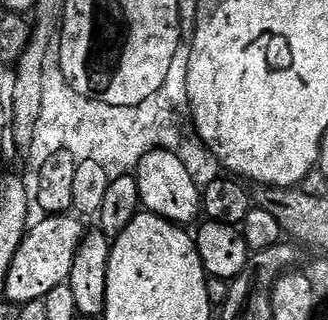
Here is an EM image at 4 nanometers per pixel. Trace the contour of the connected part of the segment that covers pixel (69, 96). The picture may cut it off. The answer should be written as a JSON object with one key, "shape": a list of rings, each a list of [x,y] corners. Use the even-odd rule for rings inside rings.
{"shape":[[[52,33],[49,37],[48,48],[40,53],[38,75],[43,78],[40,89],[40,116],[33,127],[32,141],[28,148],[30,154],[30,171],[36,173],[48,161],[48,157],[58,152],[66,151],[75,162],[95,161],[99,163],[109,179],[133,174],[141,161],[150,151],[170,151],[178,153],[184,161],[185,168],[199,188],[206,187],[219,176],[220,168],[217,160],[212,158],[201,144],[188,143],[184,147],[184,137],[178,125],[174,109],[171,105],[182,105],[185,102],[187,87],[188,62],[191,60],[191,45],[184,39],[177,46],[176,54],[172,57],[171,68],[164,79],[164,84],[148,101],[142,102],[136,109],[140,118],[148,118],[142,127],[134,133],[124,133],[125,108],[108,105],[98,99],[87,99],[76,93],[64,81],[63,69],[60,67],[61,34]],[[58,115],[76,115],[70,122],[54,121]]]}

